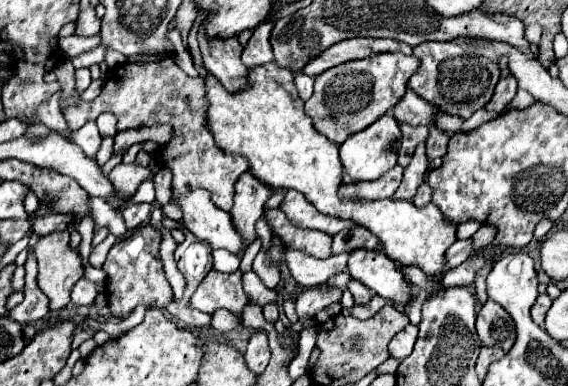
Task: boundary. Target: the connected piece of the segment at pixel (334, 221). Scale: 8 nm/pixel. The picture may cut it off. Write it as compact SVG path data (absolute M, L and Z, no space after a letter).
M286 191L280 209L284 211L284 215L298 227L306 227L306 229L318 229L324 231L328 235L336 235L342 229L350 229L354 227L352 221L348 219L338 219L338 217L330 217L320 213L302 193L298 191Z

